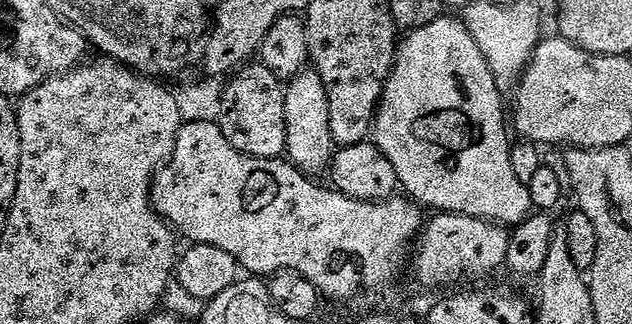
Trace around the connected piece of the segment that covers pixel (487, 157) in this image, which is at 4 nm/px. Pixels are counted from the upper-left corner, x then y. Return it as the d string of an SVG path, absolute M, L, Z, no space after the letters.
M442 16L418 30L410 30L400 39L397 47L397 59L393 61L393 73L385 82L385 90L381 94L381 102L377 108L377 117L373 120L371 131L372 141L391 160L391 168L395 168L400 189L412 201L428 208L433 212L444 212L446 214L462 214L463 216L475 216L488 222L496 222L506 228L518 226L524 218L534 213L533 201L529 195L529 188L526 183L515 176L515 171L511 169L511 139L510 131L507 129L507 106L501 103L497 77L491 72L483 52L479 52L479 44L469 35L469 30L465 27L464 21L448 16Z

